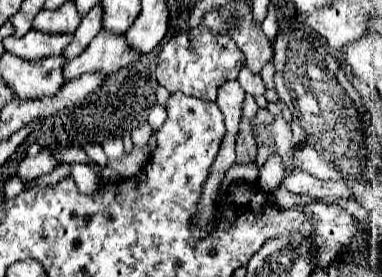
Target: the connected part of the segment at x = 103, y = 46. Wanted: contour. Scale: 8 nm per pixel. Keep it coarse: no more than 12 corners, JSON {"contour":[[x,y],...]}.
{"contour":[[103,28],[67,62],[67,82],[87,72],[113,74],[137,60],[123,34]]}

